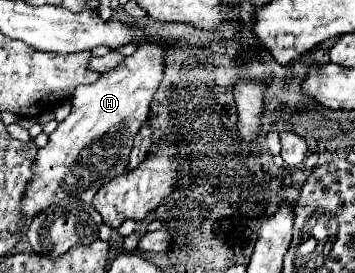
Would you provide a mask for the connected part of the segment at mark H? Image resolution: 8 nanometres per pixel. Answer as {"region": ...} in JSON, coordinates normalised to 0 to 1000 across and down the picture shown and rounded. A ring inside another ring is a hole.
{"region":[[[420,150],[403,172],[386,172],[386,187],[352,209],[324,253],[290,267],[273,289],[273,304],[228,311],[211,326],[200,363],[206,399],[194,429],[161,458],[161,473],[138,495],[138,524],[104,560],[104,590],[93,612],[99,641],[70,700],[70,729],[59,751],[70,795],[93,795],[110,773],[132,766],[138,751],[161,744],[166,729],[189,729],[189,722],[217,722],[239,744],[256,744],[262,714],[285,678],[358,626],[358,590],[363,590],[358,575],[375,546],[375,509],[397,473],[397,451],[408,451],[420,429],[425,363],[465,267],[465,209],[470,209],[470,172],[459,158]]]}

